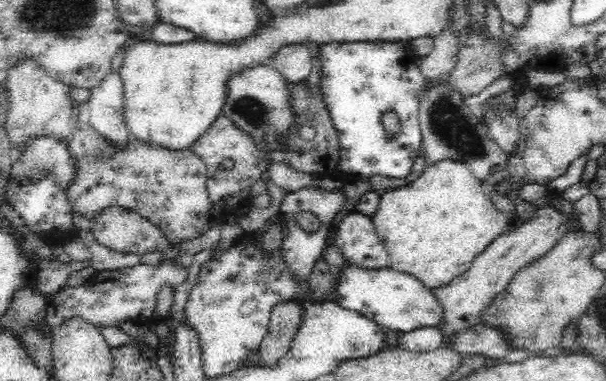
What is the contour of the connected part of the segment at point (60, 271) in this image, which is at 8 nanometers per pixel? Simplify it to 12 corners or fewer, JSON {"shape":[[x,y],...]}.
{"shape":[[39,260],[35,290],[46,300],[65,288],[67,277],[91,265]]}

